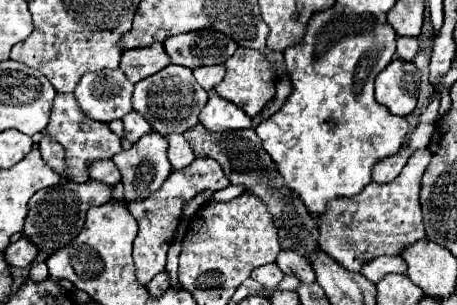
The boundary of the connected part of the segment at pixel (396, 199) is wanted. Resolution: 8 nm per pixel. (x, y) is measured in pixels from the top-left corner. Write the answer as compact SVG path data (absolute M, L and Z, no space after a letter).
M419 149L411 155L401 175L391 183L369 183L357 197L333 199L317 217L321 249L331 255L347 271L361 271L365 263L379 255L399 255L407 245L423 239L419 189L421 175L431 161L429 149Z

